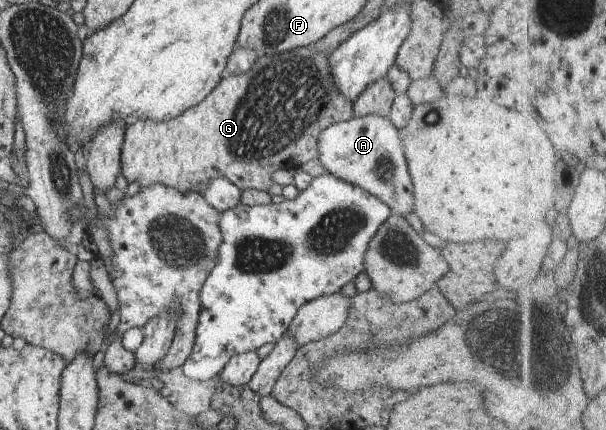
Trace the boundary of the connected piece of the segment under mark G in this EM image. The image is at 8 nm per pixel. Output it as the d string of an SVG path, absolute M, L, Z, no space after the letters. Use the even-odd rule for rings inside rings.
M312 46L273 56L260 56L249 72L239 76L226 73L203 102L185 110L181 116L165 122L137 120L126 127L120 154L120 174L128 184L138 182L141 190L155 184L163 184L183 194L198 192L203 195L209 182L215 178L227 178L242 191L255 189L255 184L239 184L239 180L233 180L239 178L239 166L247 166L245 170L249 174L265 176L265 186L257 184L257 189L269 190L274 184L273 180L267 180L269 176L281 168L294 167L297 170L305 162L315 160L319 156L319 134L332 124L351 120L354 114L354 103L351 104L333 82L328 56L323 52L313 52ZM249 162L253 162L259 172L253 172Z

